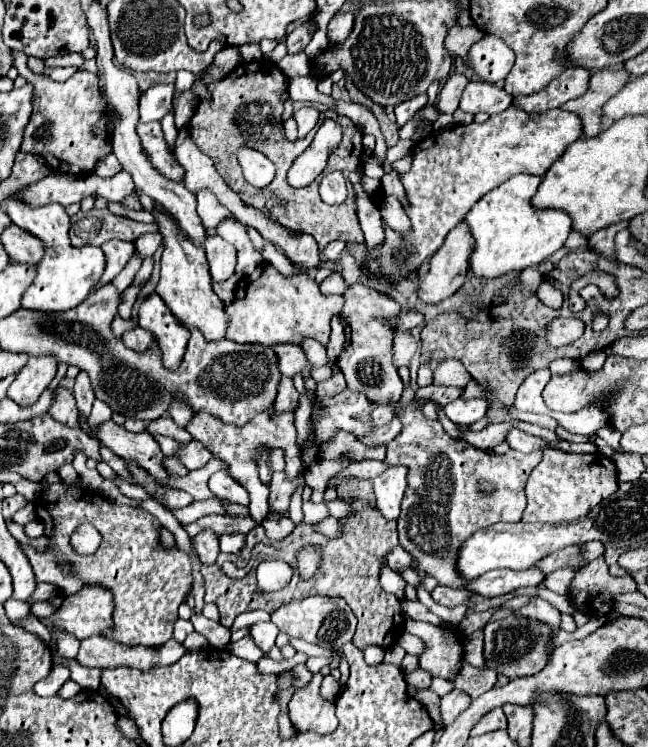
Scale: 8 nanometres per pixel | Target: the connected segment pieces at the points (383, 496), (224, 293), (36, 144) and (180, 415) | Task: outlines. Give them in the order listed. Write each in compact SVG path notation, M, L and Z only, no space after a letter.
M391 466L373 480L375 484L375 506L387 520L397 520L401 512L401 498L407 486L405 466Z
M233 274L231 278L227 278L225 282L213 282L213 290L215 294L225 302L229 304L233 298L235 298L235 288L237 288L237 274Z
M11 50L11 56L15 68L19 70L19 76L35 84L33 114L23 130L21 152L31 152L41 156L49 164L49 168L57 172L69 172L69 174L91 172L95 164L105 154L111 152L111 140L107 130L111 116L109 116L109 106L99 92L97 74L91 74L87 70L77 70L69 80L53 82L47 76L33 74L25 64L27 62L25 54Z
M179 400L179 402L175 402L175 404L171 406L171 410L169 410L169 416L175 420L175 424L177 424L177 426L185 428L185 426L191 422L191 418L193 418L193 412L189 410L189 406L187 406L183 400Z

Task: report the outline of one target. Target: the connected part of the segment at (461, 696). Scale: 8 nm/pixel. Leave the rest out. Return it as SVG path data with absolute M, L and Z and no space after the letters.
M451 690L441 698L441 718L443 718L443 728L449 726L463 710L467 710L471 704L471 698L463 690Z

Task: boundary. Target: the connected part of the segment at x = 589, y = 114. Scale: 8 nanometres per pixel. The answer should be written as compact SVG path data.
M621 68L617 72L613 72L613 70L597 70L591 76L589 90L579 98L569 100L563 106L563 110L575 112L575 114L579 114L583 118L587 138L597 136L601 132L601 128L603 128L603 118L601 118L603 104L613 94L617 94L627 82L629 82L629 72L625 68Z

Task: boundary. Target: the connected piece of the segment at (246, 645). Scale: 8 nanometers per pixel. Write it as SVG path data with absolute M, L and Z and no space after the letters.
M245 636L245 638L241 638L239 642L231 644L229 650L231 650L235 656L245 658L245 660L249 660L249 662L257 662L257 660L263 656L263 652L255 646L255 642L253 642L251 636Z

